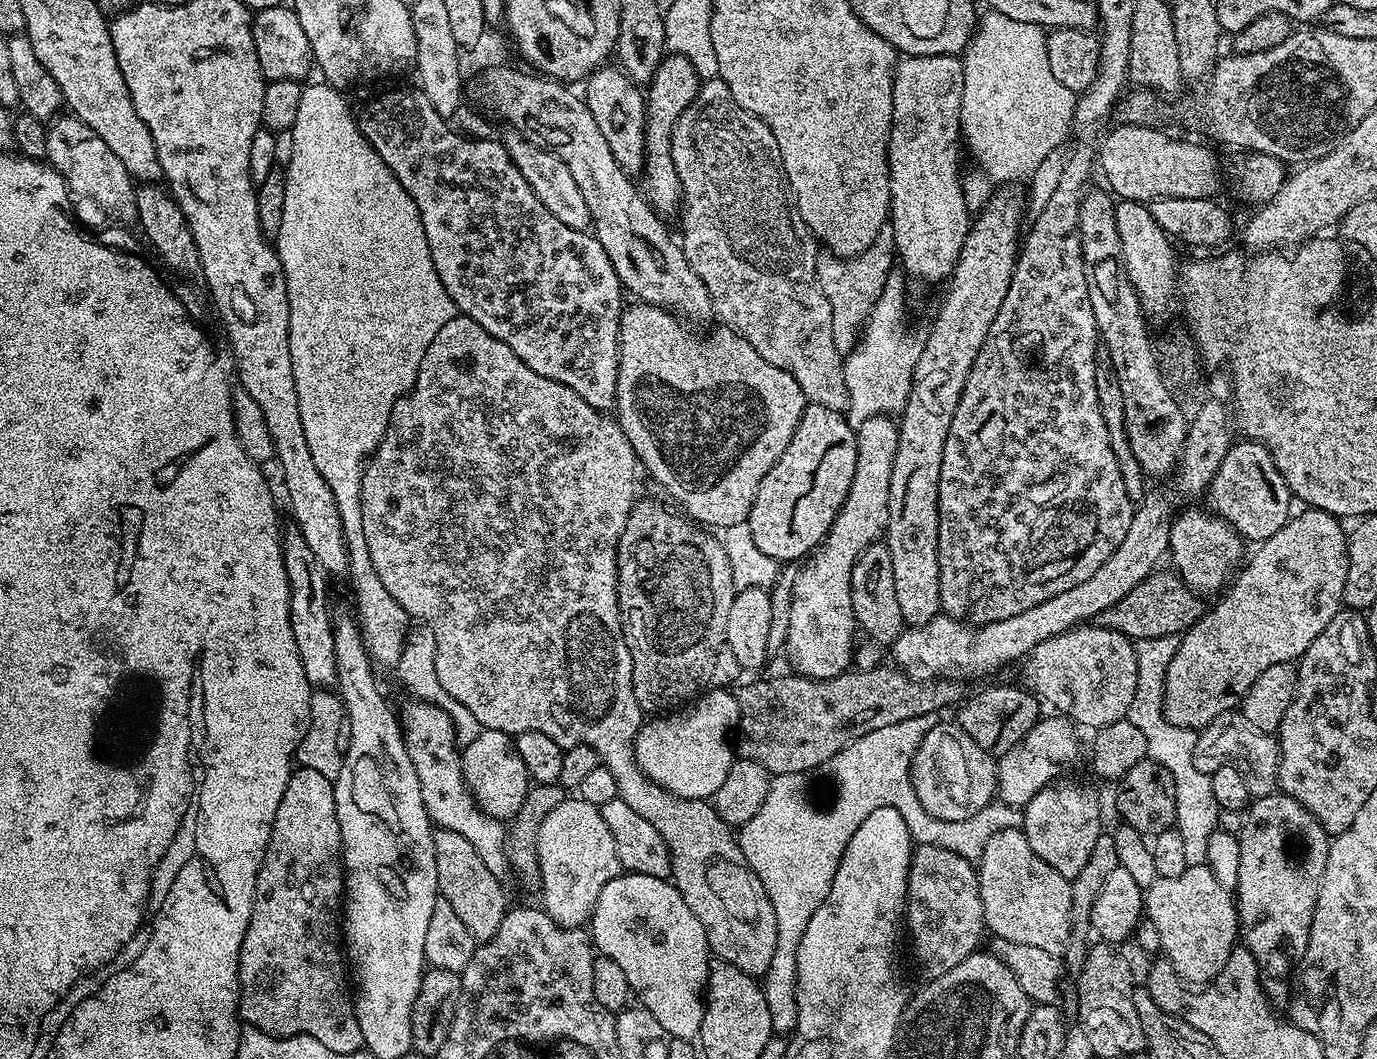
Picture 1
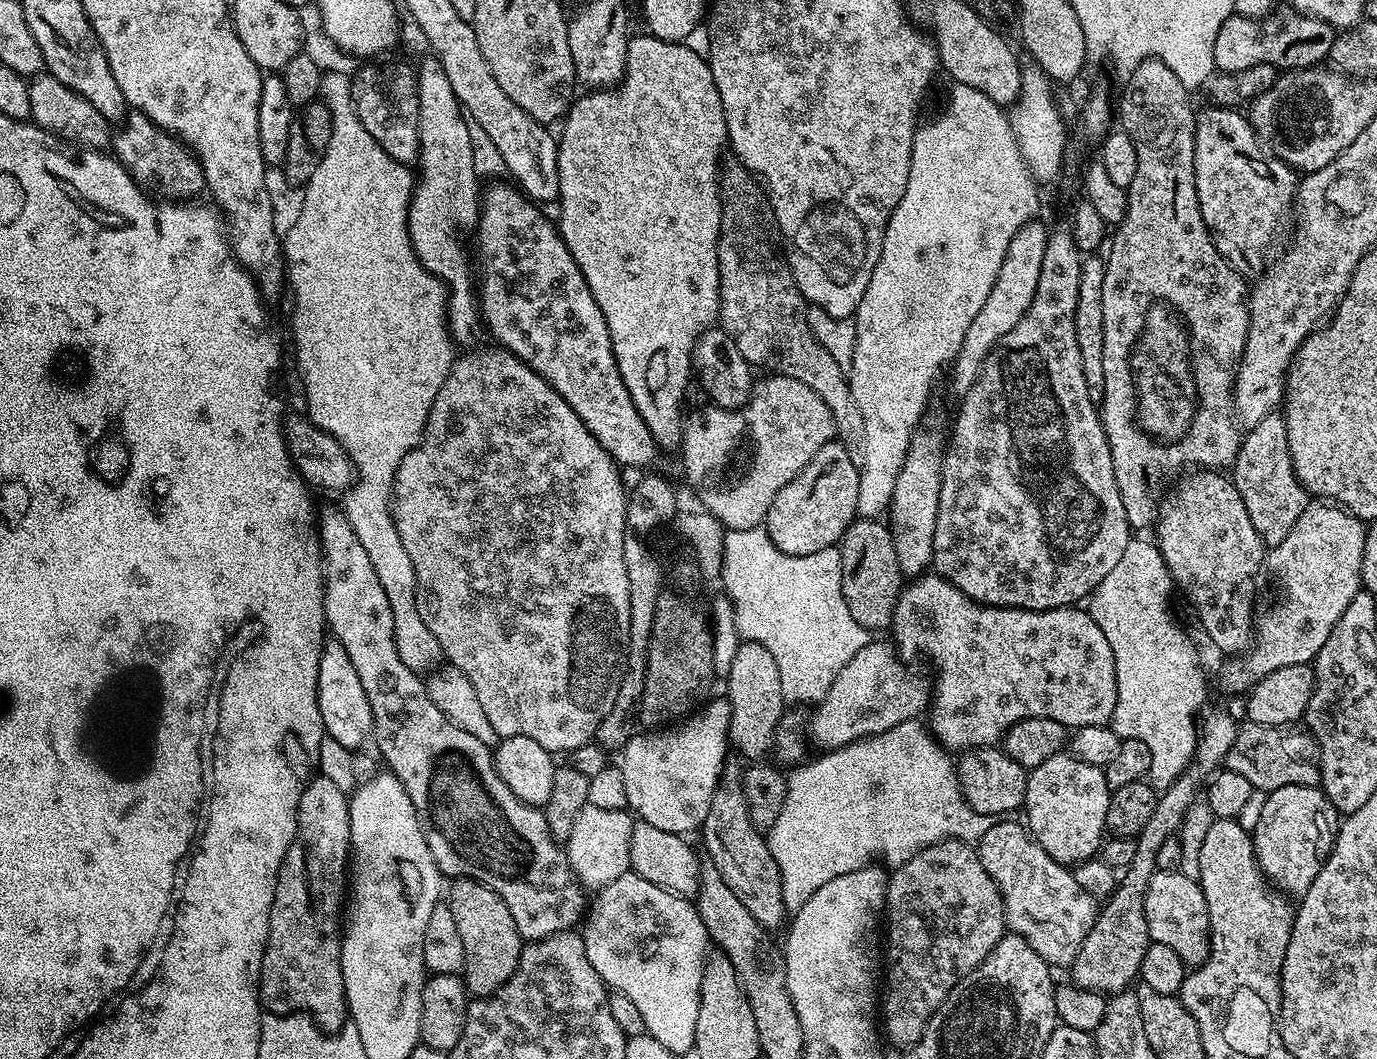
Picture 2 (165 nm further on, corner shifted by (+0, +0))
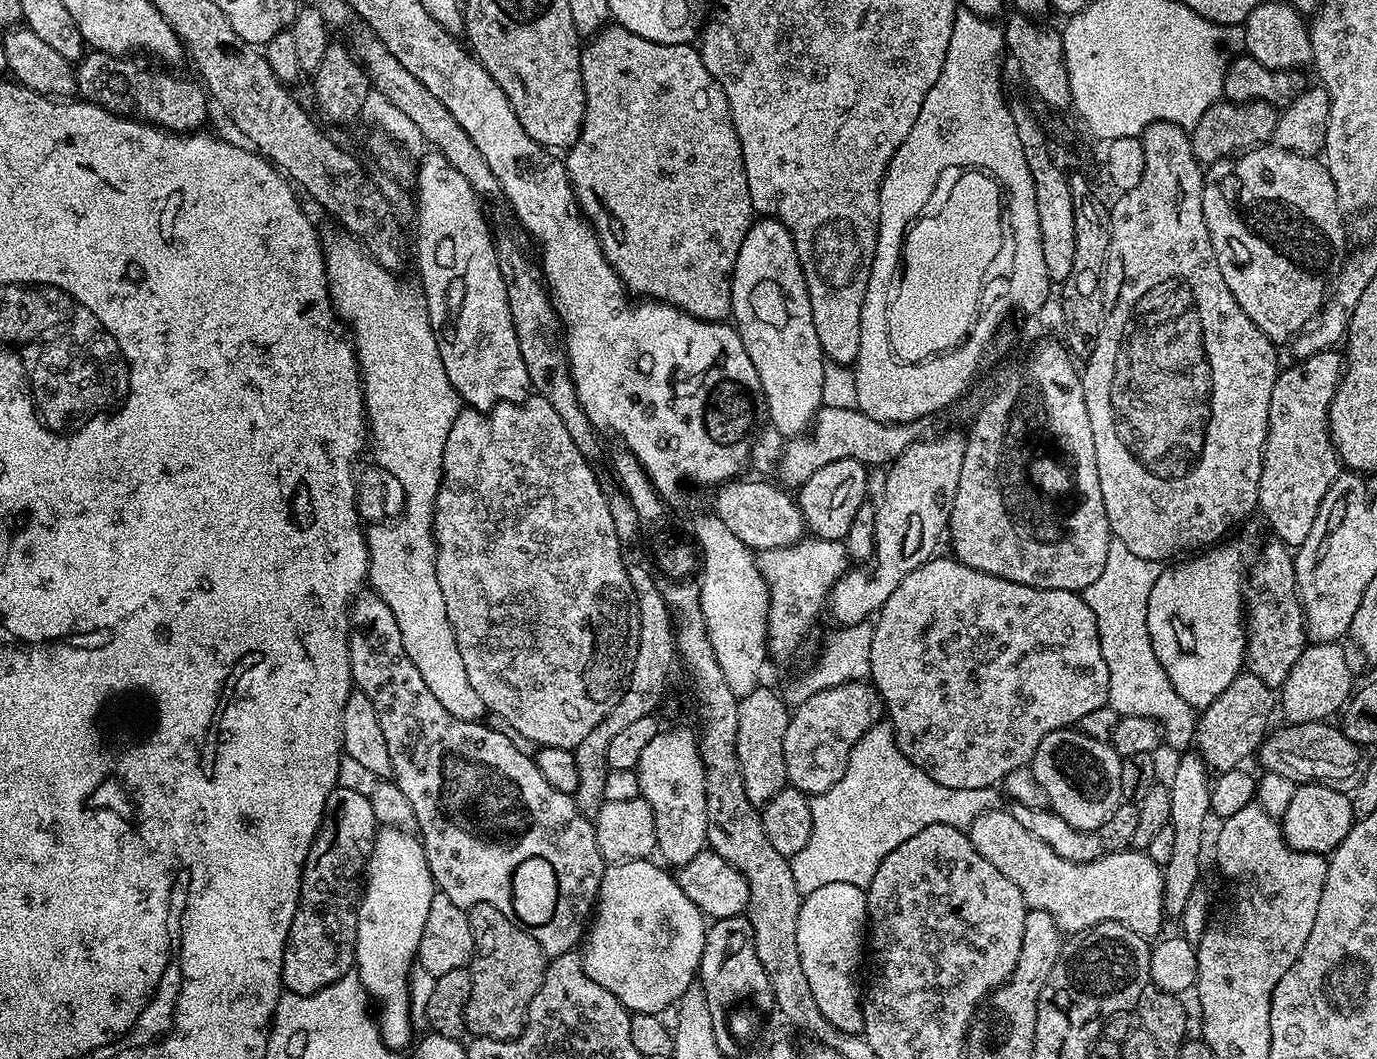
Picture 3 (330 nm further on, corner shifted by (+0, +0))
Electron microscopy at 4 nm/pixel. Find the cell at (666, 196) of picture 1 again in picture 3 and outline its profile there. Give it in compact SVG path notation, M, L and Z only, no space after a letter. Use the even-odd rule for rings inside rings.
M619 26L605 27L583 45L580 54L580 69L582 70L582 82L584 83L584 93L586 94L586 114L584 115L584 125L580 131L580 137L573 142L571 148L567 149L566 167L568 177L572 183L572 192L576 195L576 203L579 204L580 211L586 217L588 223L596 229L596 237L600 240L604 256L610 262L612 269L620 276L621 282L624 283L624 287L629 293L637 292L640 295L637 297L658 300L662 304L673 304L675 308L681 308L683 312L689 312L690 315L697 316L700 320L727 321L732 315L732 271L736 265L738 250L742 250L742 242L754 223L754 209L750 202L750 186L746 182L746 166L742 158L742 146L740 145L736 128L732 125L728 99L722 90L722 86L713 78L710 70L706 70L699 51L692 44L659 44L658 42L650 42L646 38L642 38L638 34Z

